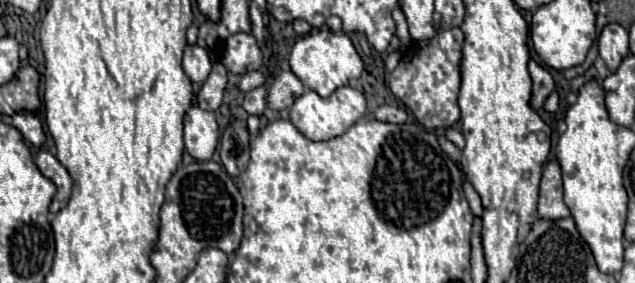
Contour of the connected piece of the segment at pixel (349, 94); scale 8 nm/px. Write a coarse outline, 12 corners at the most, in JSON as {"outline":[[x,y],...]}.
{"outline":[[308,90],[290,122],[310,140],[344,134],[366,114],[360,90]]}

